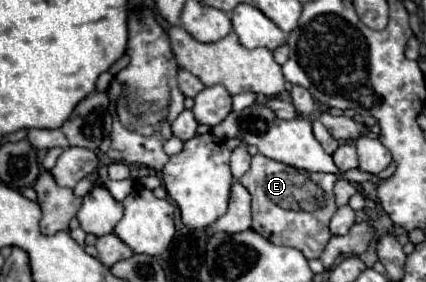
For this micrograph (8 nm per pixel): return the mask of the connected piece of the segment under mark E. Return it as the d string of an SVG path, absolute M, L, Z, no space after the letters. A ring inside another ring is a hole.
M255 154L251 160L249 172L239 180L253 196L251 228L277 246L279 242L291 242L291 248L297 248L299 252L303 252L307 260L319 258L331 238L329 220L337 210L335 196L333 196L335 180L337 176L333 174L309 174L293 166L279 164L261 154ZM279 214L307 214L307 218L315 218L315 230L307 230L307 234L283 234L283 230L279 230Z

